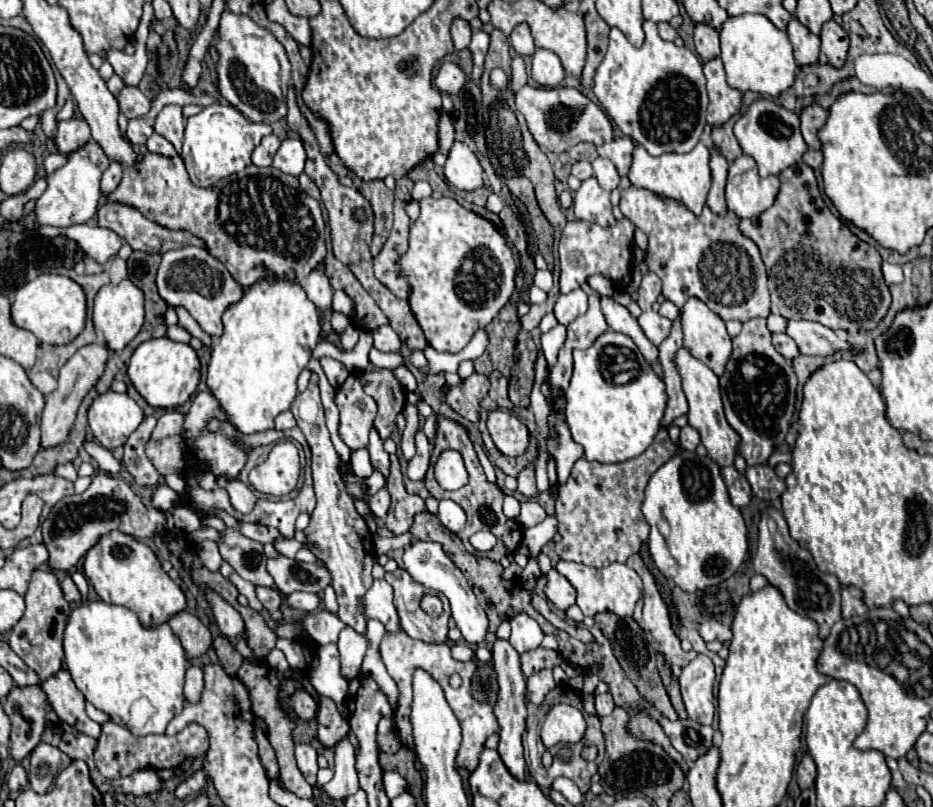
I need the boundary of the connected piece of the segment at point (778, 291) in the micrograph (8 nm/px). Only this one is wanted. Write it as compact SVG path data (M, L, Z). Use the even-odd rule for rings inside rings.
M806 163L792 165L780 173L780 193L770 209L756 219L742 219L740 231L750 237L762 255L768 271L768 287L772 299L772 313L786 319L818 321L834 331L870 331L880 325L890 309L890 291L882 275L882 257L874 247L860 241L846 223L830 213L820 197L814 171Z

